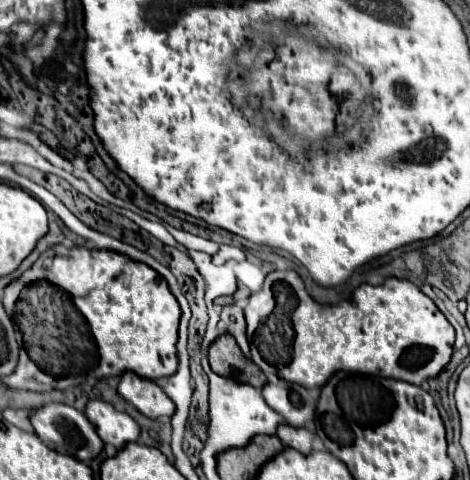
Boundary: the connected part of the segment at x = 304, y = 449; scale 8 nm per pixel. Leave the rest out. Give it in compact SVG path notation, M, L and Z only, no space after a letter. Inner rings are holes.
M278 425L276 435L280 437L280 441L286 447L292 447L304 455L308 455L312 451L312 441L314 441L314 433L306 427L292 427L292 425Z

